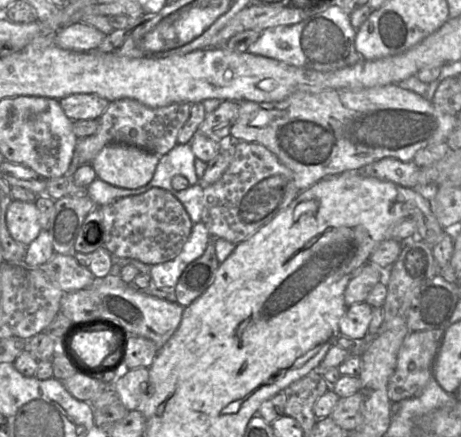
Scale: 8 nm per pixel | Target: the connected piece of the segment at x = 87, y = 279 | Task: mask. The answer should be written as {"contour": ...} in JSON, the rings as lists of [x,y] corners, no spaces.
{"contour":[[[55,253],[46,264],[38,268],[44,269],[65,293],[90,287],[96,281],[92,272],[82,266],[73,255]]]}

